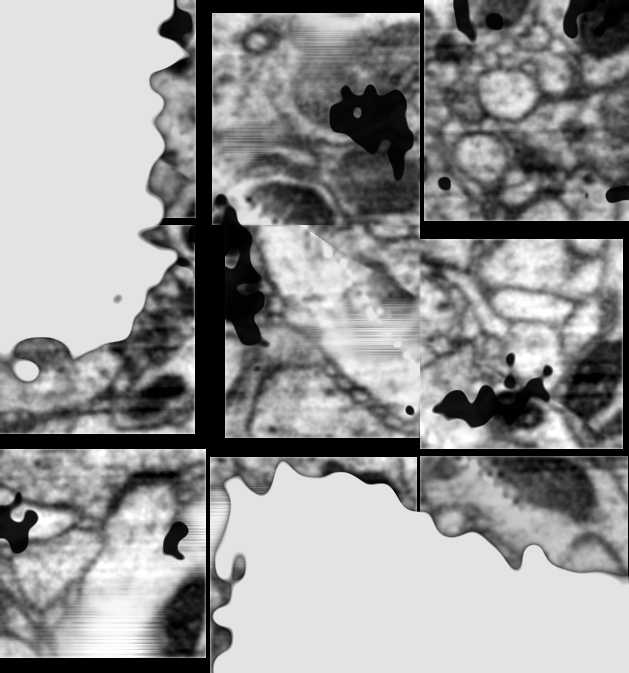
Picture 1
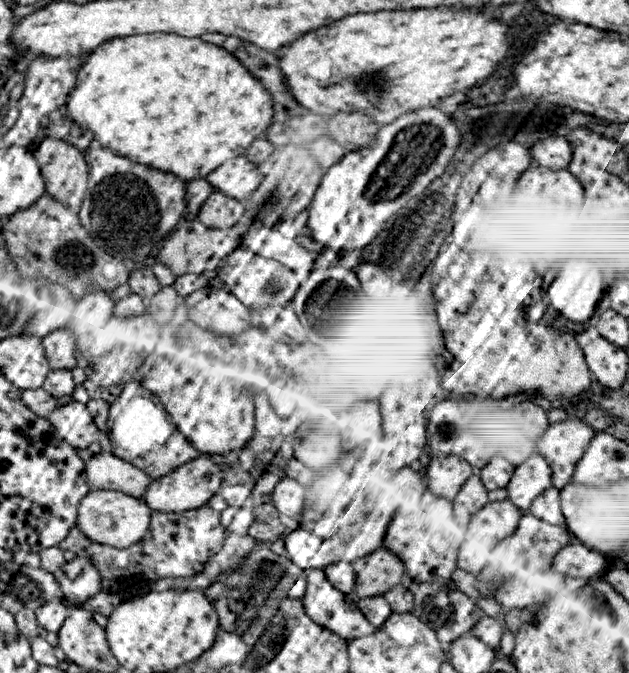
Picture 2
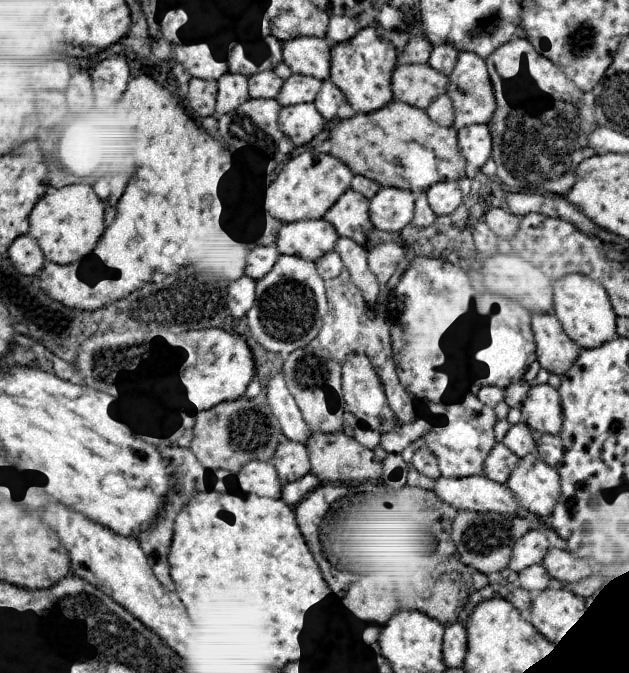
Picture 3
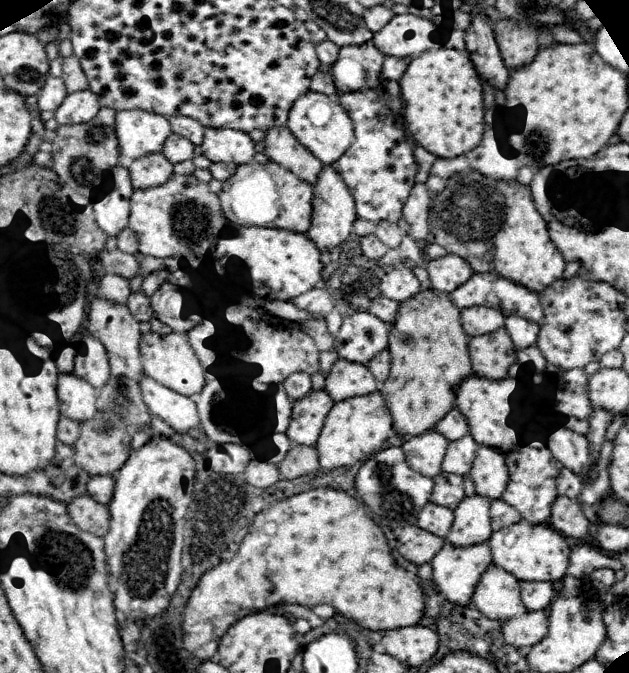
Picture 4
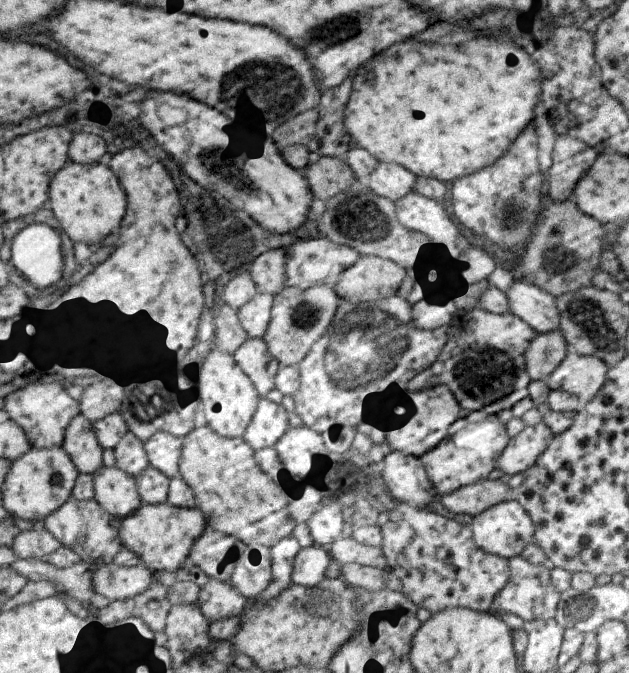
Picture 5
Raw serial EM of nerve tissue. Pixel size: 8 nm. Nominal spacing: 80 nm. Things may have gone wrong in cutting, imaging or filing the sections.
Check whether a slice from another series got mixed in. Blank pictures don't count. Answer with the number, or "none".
1

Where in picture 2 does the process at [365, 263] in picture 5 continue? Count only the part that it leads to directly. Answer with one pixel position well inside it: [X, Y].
[258, 282]

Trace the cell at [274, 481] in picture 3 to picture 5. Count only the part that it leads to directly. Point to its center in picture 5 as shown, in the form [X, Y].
[393, 182]

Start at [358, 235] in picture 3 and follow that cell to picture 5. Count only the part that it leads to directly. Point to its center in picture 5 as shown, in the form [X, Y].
[270, 421]

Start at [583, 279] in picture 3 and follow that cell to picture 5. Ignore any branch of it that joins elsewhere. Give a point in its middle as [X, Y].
[504, 530]

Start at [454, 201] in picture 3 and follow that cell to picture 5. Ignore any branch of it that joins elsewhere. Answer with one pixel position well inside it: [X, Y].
[326, 525]

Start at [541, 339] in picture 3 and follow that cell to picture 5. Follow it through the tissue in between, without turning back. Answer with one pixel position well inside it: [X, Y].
[474, 499]

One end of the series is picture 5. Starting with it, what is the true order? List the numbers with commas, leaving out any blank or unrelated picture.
5, 4, 2, 3

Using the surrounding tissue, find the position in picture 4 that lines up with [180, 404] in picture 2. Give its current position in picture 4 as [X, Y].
[259, 238]

